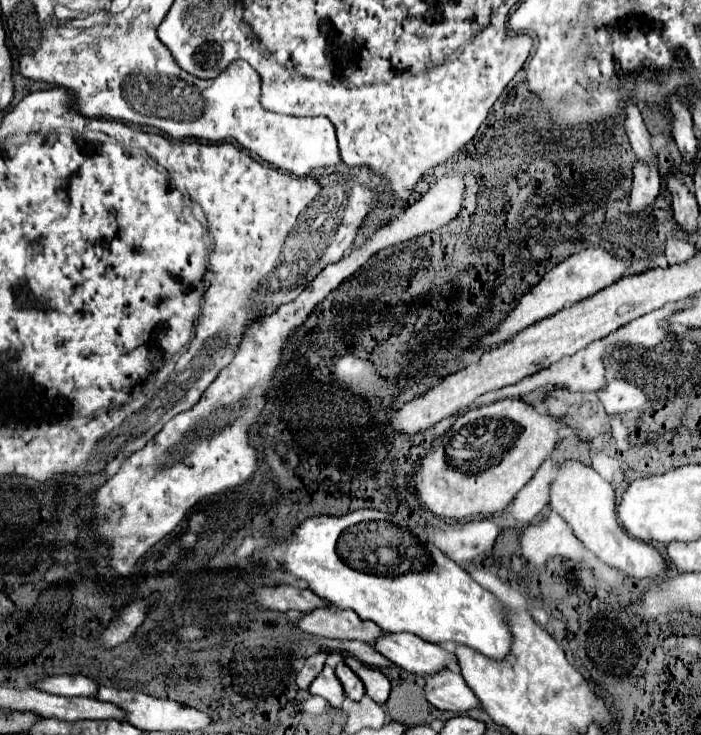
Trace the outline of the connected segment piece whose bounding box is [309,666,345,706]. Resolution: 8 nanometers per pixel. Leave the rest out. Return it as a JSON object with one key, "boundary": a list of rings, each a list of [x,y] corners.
{"boundary":[[[325,666],[321,670],[321,674],[311,682],[309,692],[325,698],[333,706],[341,706],[341,702],[345,698],[345,692],[341,688],[341,682],[337,680],[337,676],[335,676],[335,672],[333,672],[331,666]]]}

